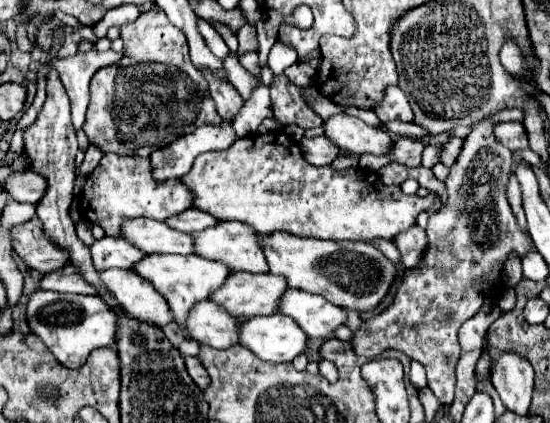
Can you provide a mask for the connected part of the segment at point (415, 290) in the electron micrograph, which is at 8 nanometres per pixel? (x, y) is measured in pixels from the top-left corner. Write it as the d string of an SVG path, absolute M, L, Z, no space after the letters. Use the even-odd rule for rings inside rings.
M489 119L475 123L445 181L449 195L447 205L429 215L427 237L431 251L427 251L423 267L405 273L393 305L381 315L363 321L363 327L351 341L355 353L367 359L381 355L387 349L397 349L411 361L419 361L427 371L429 389L443 405L451 405L455 393L453 369L459 361L457 331L479 311L485 297L495 291L499 293L501 289L485 283L483 275L503 269L509 253L517 251L525 257L533 247L531 237L519 229L505 197L509 173L511 151L501 143L495 143L493 123L489 123Z

